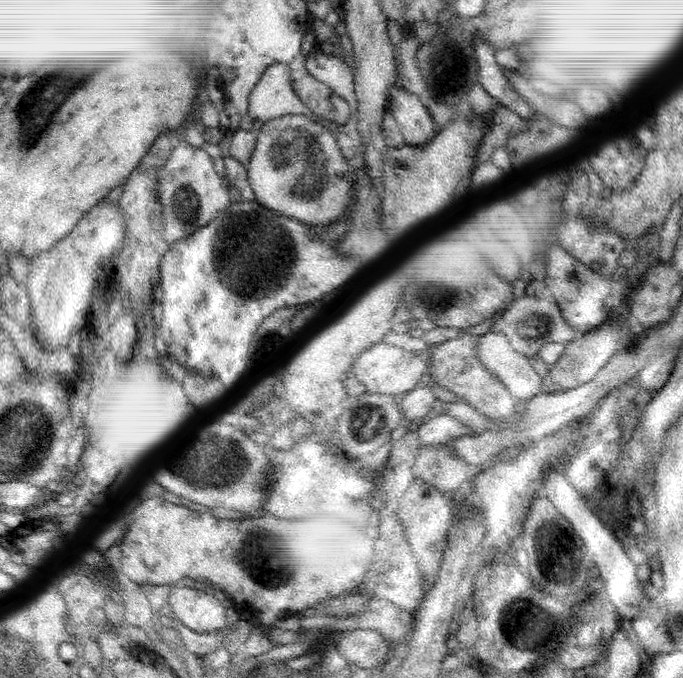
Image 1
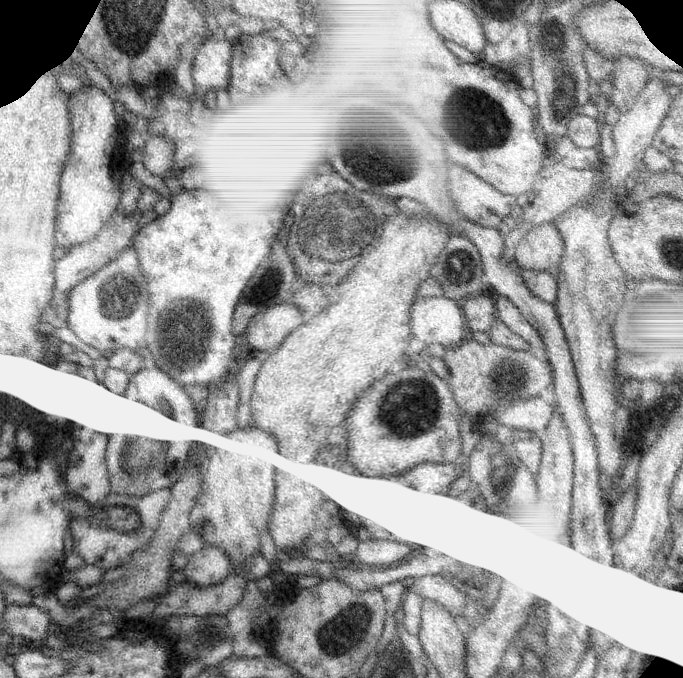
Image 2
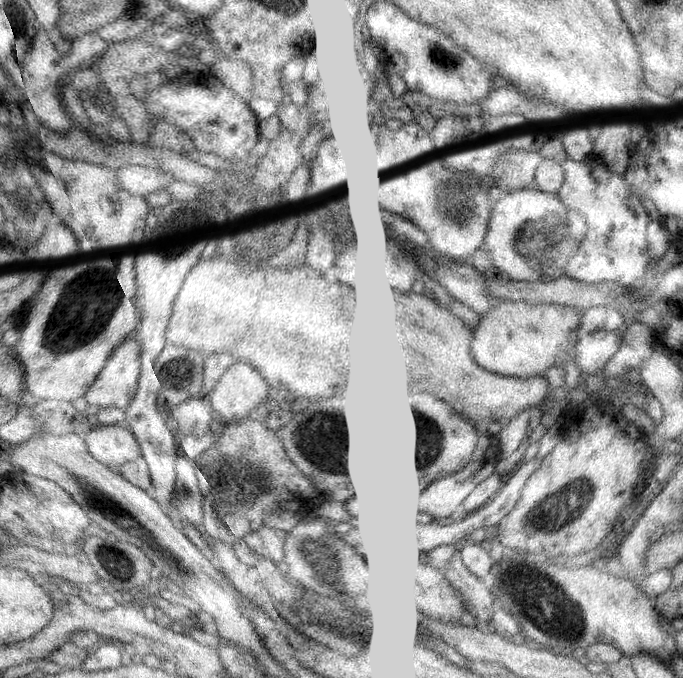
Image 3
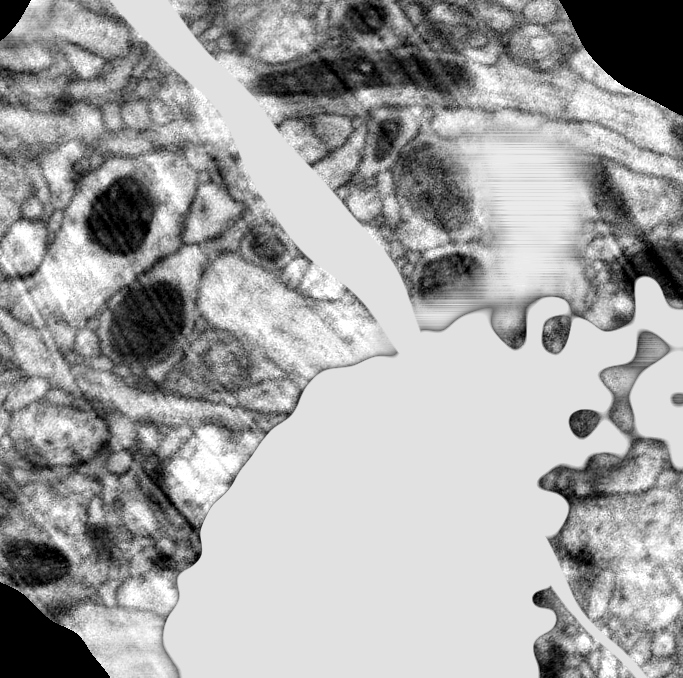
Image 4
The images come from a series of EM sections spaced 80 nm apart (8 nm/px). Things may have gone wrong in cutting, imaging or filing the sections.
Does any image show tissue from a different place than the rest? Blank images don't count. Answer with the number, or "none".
none

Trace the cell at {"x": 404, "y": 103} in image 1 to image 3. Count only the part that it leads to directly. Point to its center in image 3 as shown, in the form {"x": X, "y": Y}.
{"x": 593, "y": 352}

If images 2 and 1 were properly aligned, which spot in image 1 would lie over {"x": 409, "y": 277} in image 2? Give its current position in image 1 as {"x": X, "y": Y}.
{"x": 331, "y": 389}

